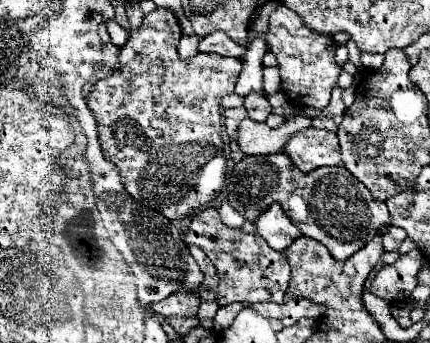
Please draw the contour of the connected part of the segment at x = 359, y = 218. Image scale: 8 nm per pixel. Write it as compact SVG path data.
M281 152L271 156L245 156L231 168L225 192L229 204L251 222L255 222L257 214L263 214L273 204L273 198L279 198L281 206L283 200L285 204L295 204L289 218L293 218L295 224L305 224L305 236L325 244L339 260L353 256L381 226L391 222L387 206L371 198L369 190L345 168L325 166L313 170L311 174L303 174Z

